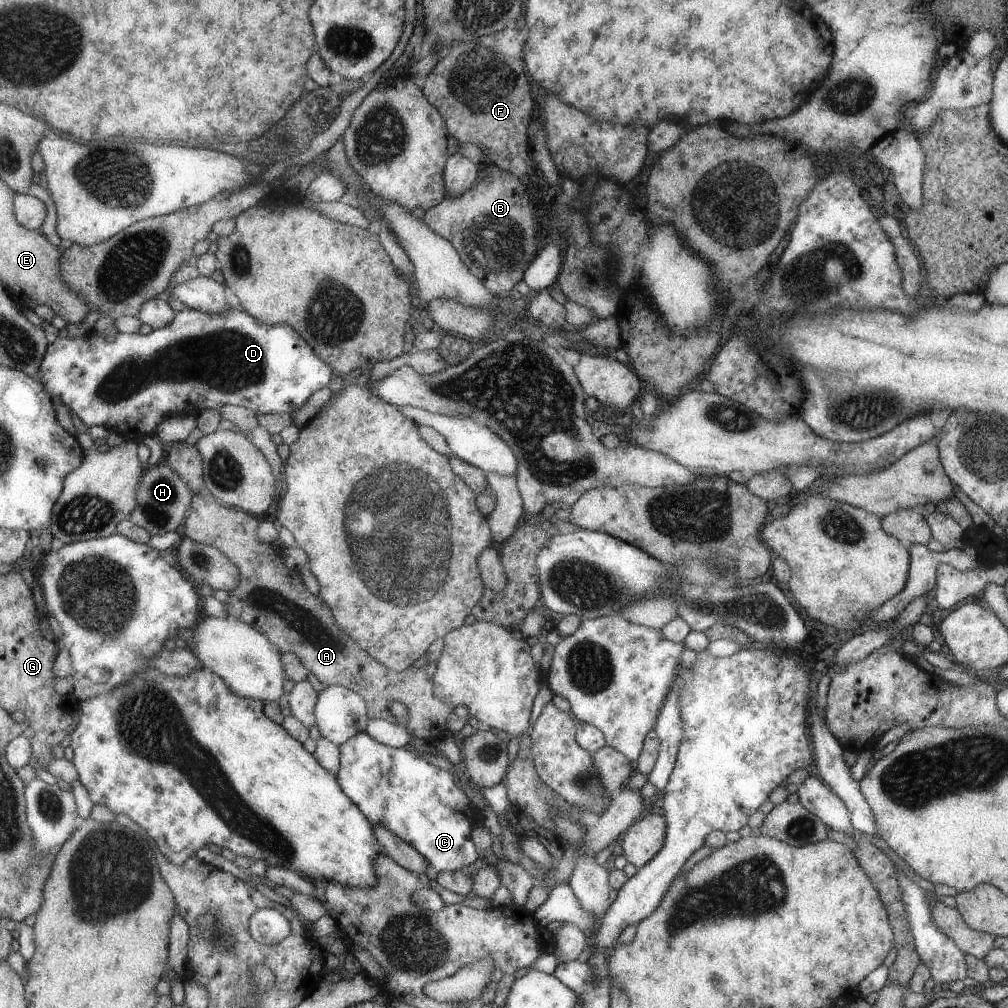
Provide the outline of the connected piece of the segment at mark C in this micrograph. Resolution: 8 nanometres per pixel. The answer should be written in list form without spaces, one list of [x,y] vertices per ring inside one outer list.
[[[364,730],[347,739],[341,746],[342,759],[338,774],[343,792],[358,806],[371,823],[389,829],[402,841],[410,844],[438,873],[439,871],[459,871],[463,866],[476,864],[474,844],[470,837],[472,826],[483,825],[481,816],[465,793],[461,792],[449,772],[443,772],[423,758],[415,756],[403,747],[388,747],[375,742]]]

